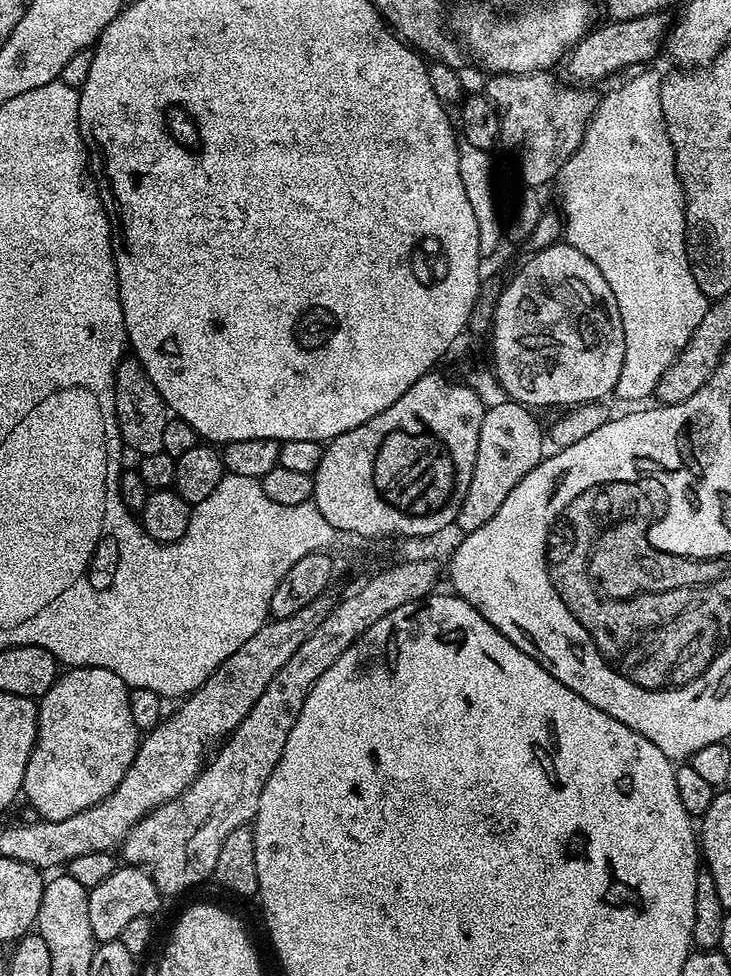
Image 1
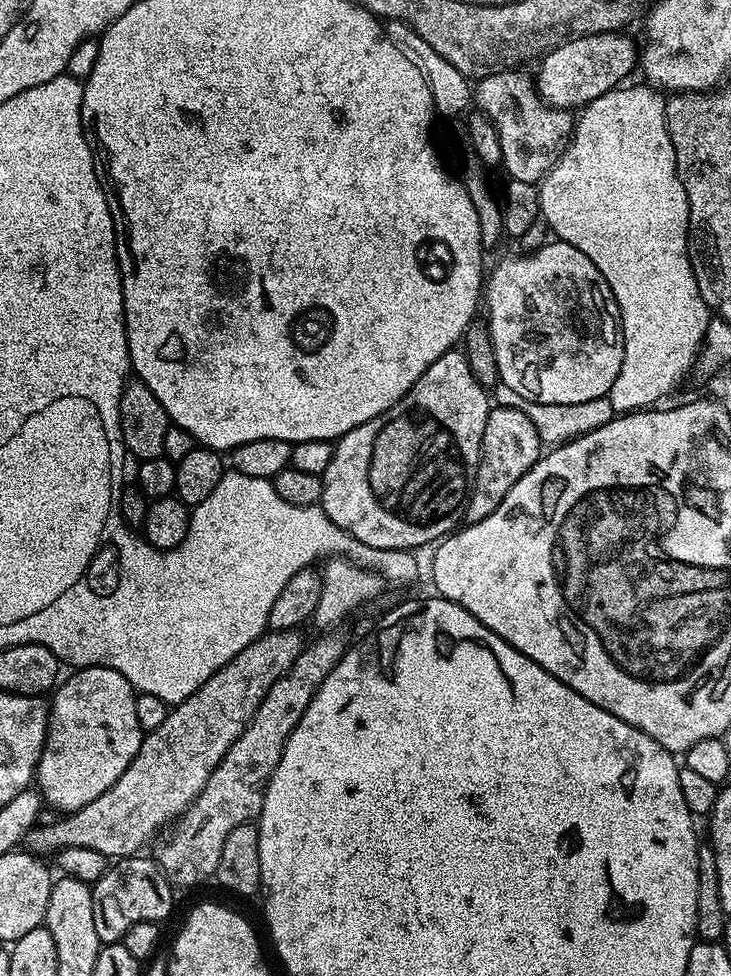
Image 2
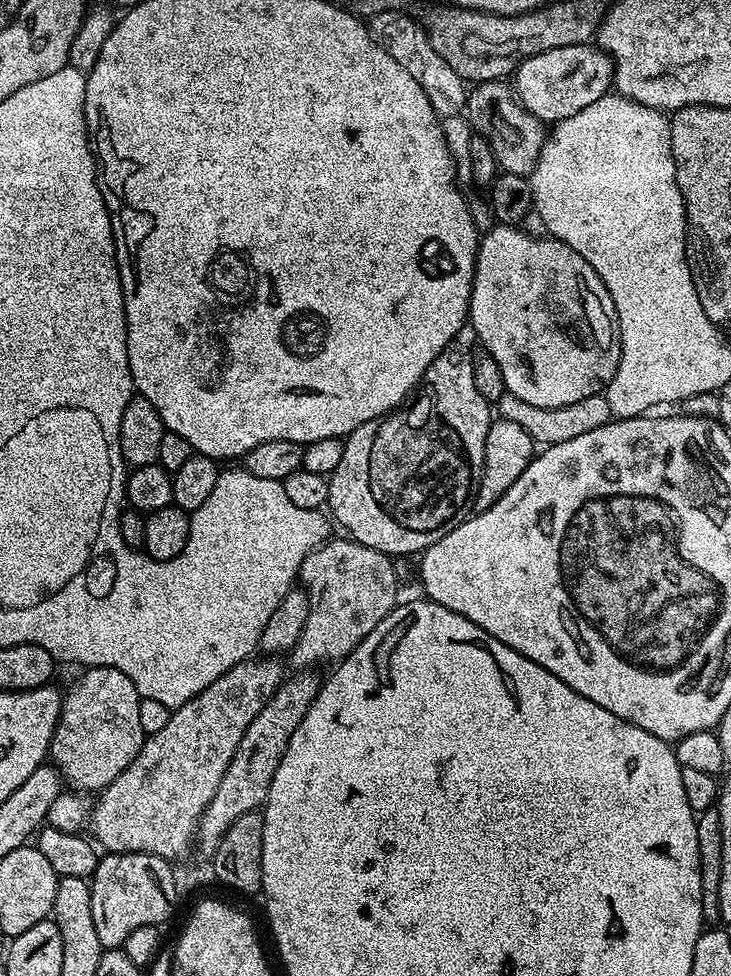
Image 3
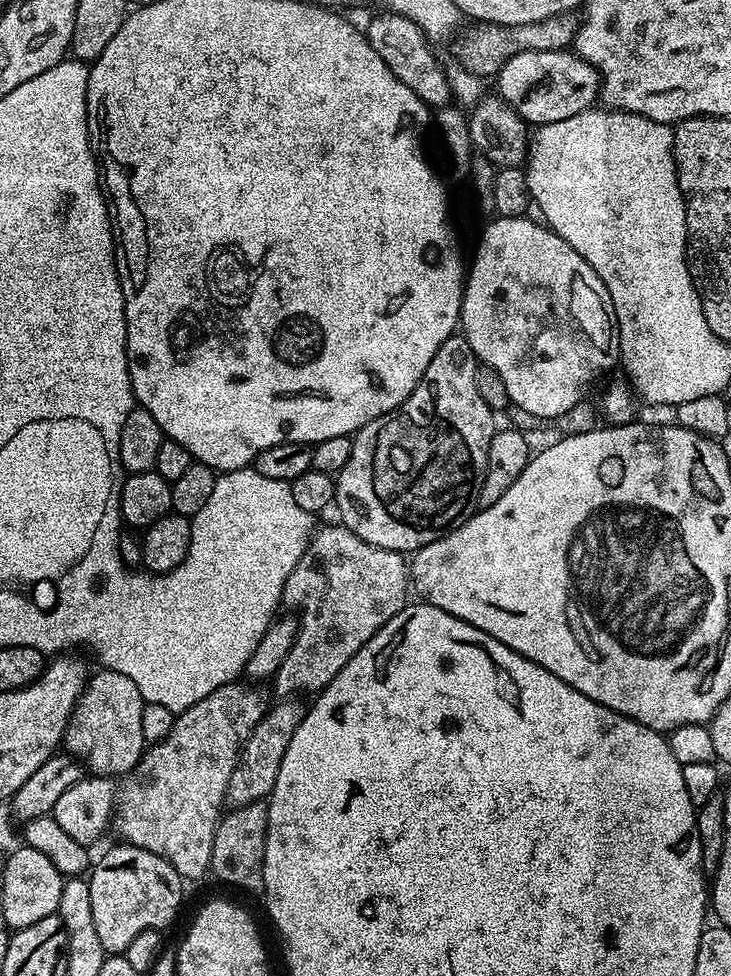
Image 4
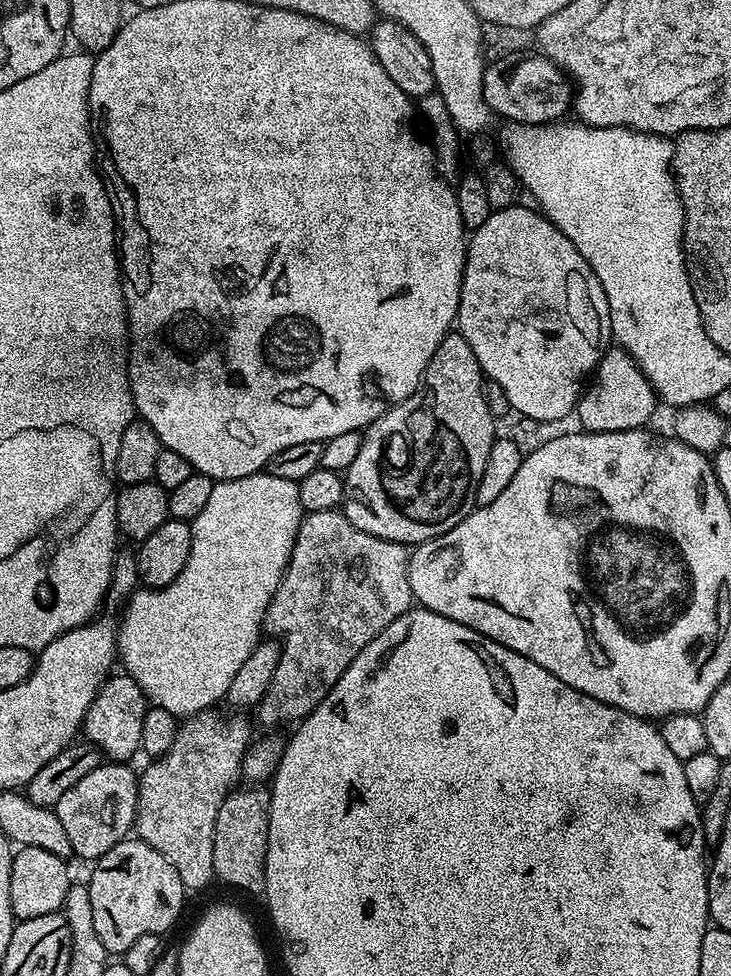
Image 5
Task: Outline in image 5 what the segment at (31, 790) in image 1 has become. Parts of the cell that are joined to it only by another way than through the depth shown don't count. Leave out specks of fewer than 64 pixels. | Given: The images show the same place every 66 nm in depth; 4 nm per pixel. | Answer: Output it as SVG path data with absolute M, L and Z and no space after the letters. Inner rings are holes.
M113 675L100 687L86 714L82 729L83 739L95 744L109 761L131 761L131 756L141 751L142 718L148 713L149 707L149 701L138 686L135 675Z

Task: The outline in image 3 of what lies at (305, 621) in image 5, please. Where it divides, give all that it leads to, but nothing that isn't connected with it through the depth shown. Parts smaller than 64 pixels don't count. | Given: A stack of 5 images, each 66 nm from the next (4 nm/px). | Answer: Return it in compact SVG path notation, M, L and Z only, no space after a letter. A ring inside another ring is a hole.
M329 538L304 559L298 577L303 591L308 593L310 614L306 626L290 653L293 669L308 670L311 664L339 662L353 652L386 618L398 603L396 568L393 557L362 546L357 540Z

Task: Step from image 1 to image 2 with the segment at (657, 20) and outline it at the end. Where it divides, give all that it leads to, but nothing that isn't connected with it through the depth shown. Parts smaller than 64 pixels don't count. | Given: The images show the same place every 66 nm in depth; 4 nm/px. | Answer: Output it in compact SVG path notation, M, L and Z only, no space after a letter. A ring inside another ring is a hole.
M623 31L599 32L589 36L573 36L555 45L539 57L540 69L534 83L541 100L551 108L580 110L585 104L602 98L612 88L621 87L624 80L637 67L638 52Z

